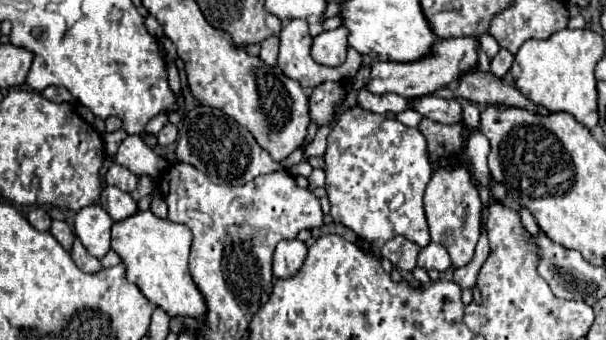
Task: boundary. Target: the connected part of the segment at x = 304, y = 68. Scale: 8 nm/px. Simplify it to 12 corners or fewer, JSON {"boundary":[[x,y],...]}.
{"boundary":[[291,20],[279,34],[277,66],[303,88],[349,80],[361,54],[349,47],[341,68],[317,64],[305,20]]}

